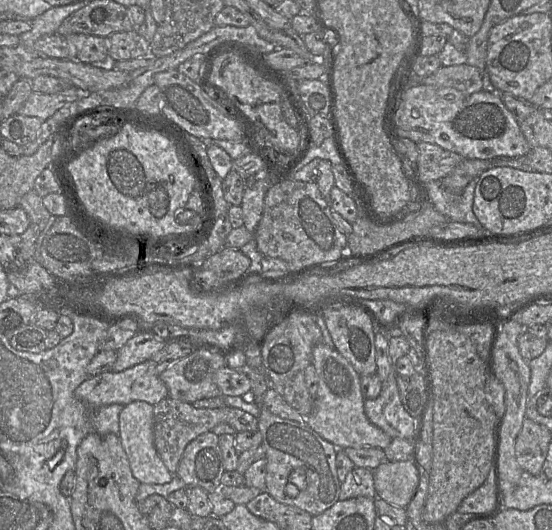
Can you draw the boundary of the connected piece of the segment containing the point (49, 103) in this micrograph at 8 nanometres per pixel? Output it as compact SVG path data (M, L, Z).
M72 86L69 89L66 89L58 94L44 94L39 92L32 92L27 100L21 105L17 114L37 117L42 122L51 117L56 111L62 108L65 104L78 100L81 97L82 93L91 93L91 92L82 92L80 89Z

